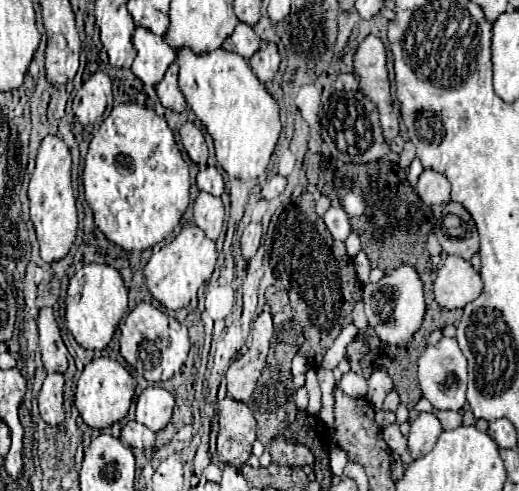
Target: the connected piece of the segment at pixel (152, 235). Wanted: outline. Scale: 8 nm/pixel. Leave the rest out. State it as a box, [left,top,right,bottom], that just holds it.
[82,104,190,250]

